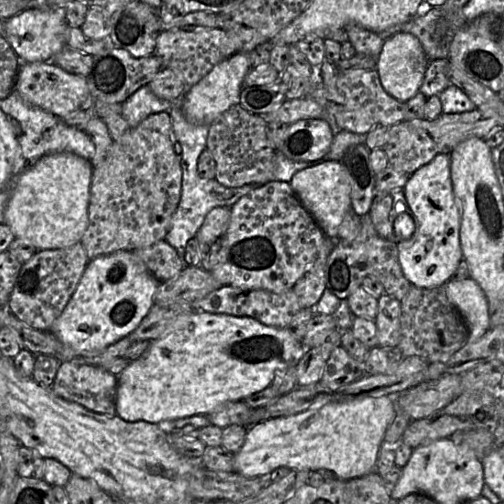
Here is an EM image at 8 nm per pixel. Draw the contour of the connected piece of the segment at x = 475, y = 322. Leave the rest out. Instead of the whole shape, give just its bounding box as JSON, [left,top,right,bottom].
[444,278,491,343]

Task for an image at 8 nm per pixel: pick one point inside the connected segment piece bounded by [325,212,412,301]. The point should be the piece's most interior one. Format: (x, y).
(369, 255)

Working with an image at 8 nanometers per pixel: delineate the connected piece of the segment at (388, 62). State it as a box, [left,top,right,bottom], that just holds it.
[375,32,428,102]

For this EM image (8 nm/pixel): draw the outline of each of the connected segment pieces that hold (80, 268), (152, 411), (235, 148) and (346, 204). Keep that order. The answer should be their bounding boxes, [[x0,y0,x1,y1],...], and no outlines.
[[8,242,90,331],[116,311,305,424],[206,104,276,187],[290,160,351,240]]

